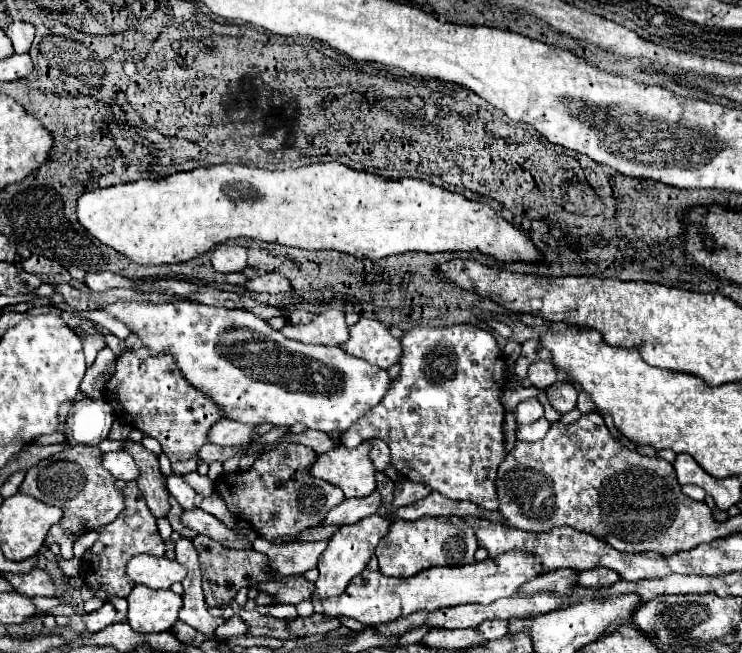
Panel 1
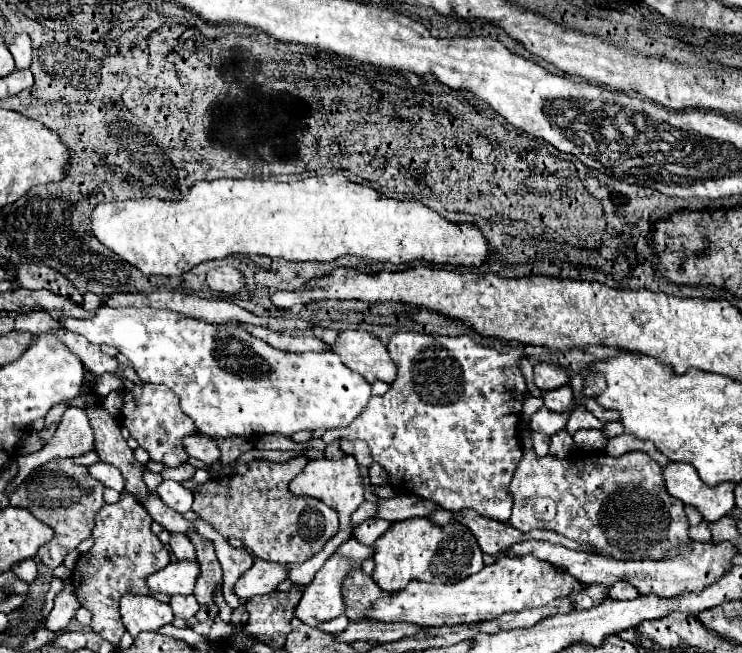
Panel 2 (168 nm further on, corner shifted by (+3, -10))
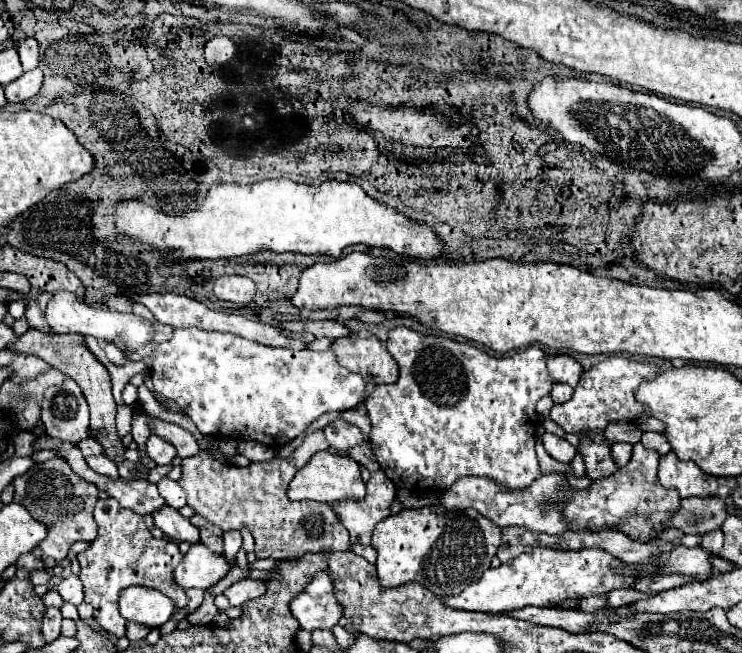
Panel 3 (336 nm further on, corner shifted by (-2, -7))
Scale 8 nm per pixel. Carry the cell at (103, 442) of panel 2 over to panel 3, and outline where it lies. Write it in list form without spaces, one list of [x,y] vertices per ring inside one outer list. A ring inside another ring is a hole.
[[[30,328],[24,336],[18,338],[16,344],[8,346],[8,350],[12,352],[24,352],[24,354],[34,354],[40,356],[42,360],[46,360],[50,366],[60,368],[62,372],[66,372],[80,388],[82,394],[88,400],[90,406],[90,428],[94,428],[98,432],[96,440],[104,446],[106,456],[112,458],[114,462],[122,462],[124,458],[124,446],[122,440],[116,434],[116,426],[114,426],[114,418],[116,418],[116,402],[112,398],[112,388],[110,388],[110,374],[106,370],[104,364],[100,364],[100,360],[88,350],[88,346],[84,344],[84,336],[80,334],[50,334],[50,332],[42,332],[42,330],[34,330]]]

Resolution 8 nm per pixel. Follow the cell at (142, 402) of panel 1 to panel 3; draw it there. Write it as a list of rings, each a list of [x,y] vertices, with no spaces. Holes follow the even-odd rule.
[[[154,434],[148,438],[146,452],[156,464],[170,464],[176,458],[176,450],[172,448],[172,444],[168,444],[166,440],[160,440]]]

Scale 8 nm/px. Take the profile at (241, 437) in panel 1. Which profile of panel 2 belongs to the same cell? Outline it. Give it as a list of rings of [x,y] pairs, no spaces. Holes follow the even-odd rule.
[[[189,435],[183,441],[183,445],[185,445],[185,451],[189,453],[189,457],[195,457],[195,459],[203,461],[205,465],[213,465],[221,457],[221,449],[219,449],[217,441],[211,437],[205,437],[205,435]]]

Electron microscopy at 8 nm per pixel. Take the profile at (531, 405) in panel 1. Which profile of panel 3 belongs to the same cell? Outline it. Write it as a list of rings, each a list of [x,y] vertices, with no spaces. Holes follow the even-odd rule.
[[[612,356],[604,362],[596,364],[588,372],[582,374],[578,386],[574,388],[574,398],[570,398],[566,404],[558,404],[552,408],[550,418],[564,428],[564,432],[574,432],[580,436],[578,452],[584,458],[586,464],[586,476],[590,480],[600,480],[606,476],[612,476],[618,466],[612,460],[610,442],[604,438],[604,430],[612,422],[632,422],[640,416],[648,416],[648,408],[636,400],[636,390],[640,388],[640,382],[652,380],[658,376],[656,364],[644,364],[634,362],[624,356]]]

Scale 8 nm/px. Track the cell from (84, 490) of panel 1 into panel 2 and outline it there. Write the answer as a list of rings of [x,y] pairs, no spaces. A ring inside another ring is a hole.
[[[67,457],[67,459],[57,459],[57,461],[53,459],[47,465],[35,469],[25,479],[25,483],[19,485],[11,493],[9,497],[11,505],[31,511],[37,519],[41,519],[55,531],[51,543],[39,549],[39,557],[47,567],[51,569],[59,567],[65,561],[65,555],[69,551],[77,549],[77,545],[83,539],[91,537],[91,531],[95,527],[95,515],[105,505],[103,489],[105,489],[103,483],[93,479],[85,465],[77,465],[73,463],[73,459]]]

